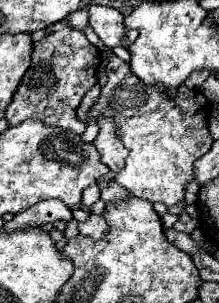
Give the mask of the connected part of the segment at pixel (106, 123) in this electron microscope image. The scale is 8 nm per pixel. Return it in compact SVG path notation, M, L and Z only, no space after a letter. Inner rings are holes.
M100 115L96 121L100 127L100 133L94 141L94 147L100 151L102 161L110 167L110 175L106 175L104 179L114 179L116 173L124 167L128 149L124 149L124 145L120 143L116 135L116 127L112 127L112 119L104 119L104 115Z

